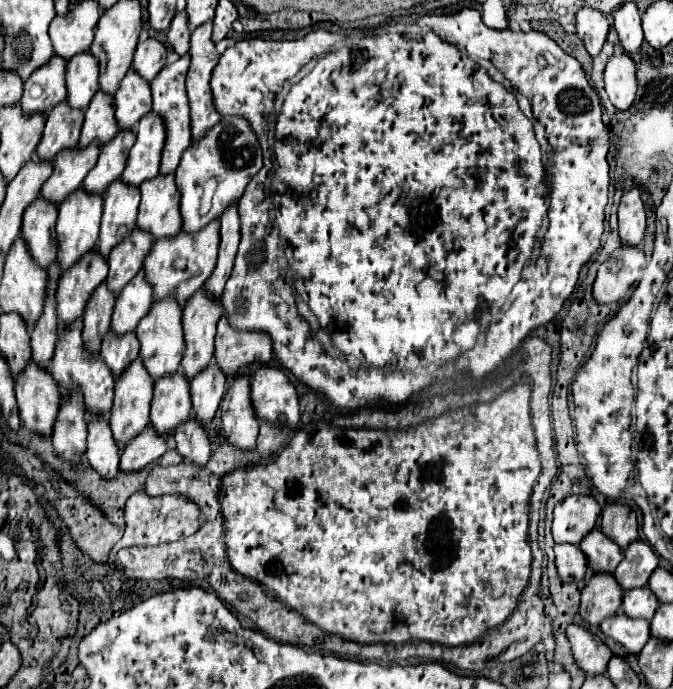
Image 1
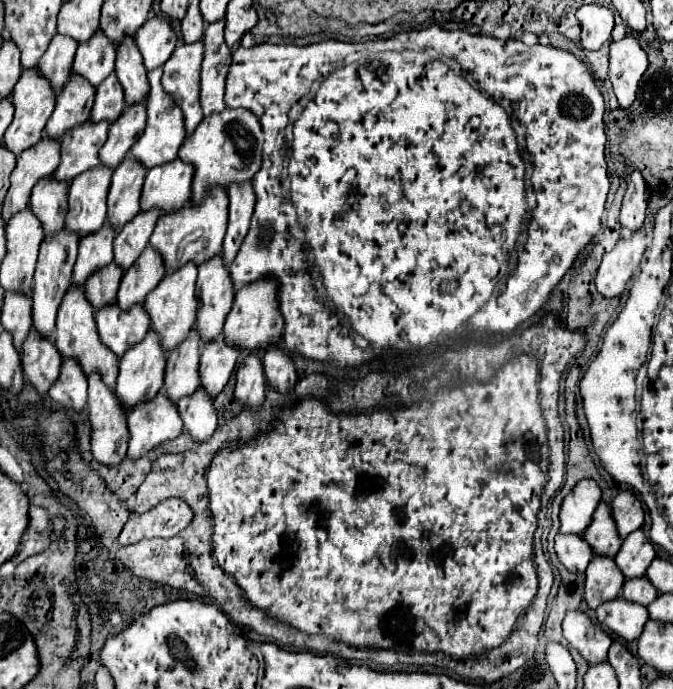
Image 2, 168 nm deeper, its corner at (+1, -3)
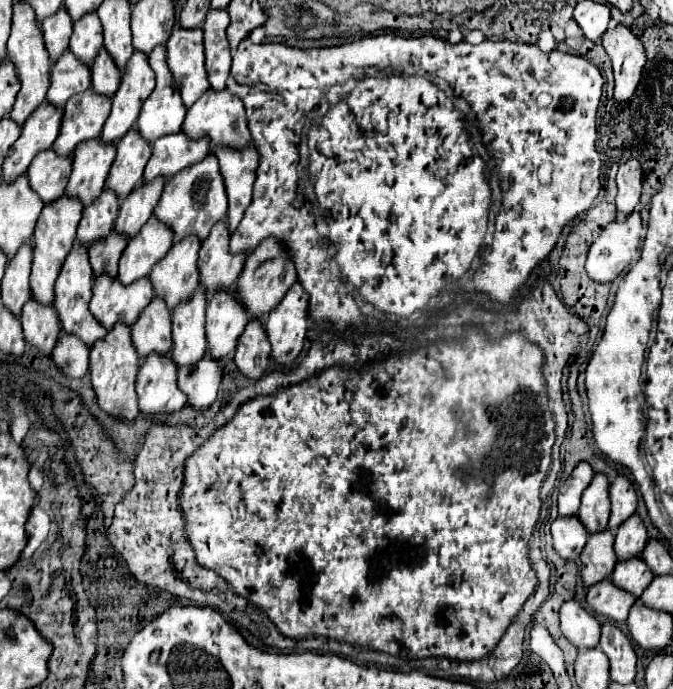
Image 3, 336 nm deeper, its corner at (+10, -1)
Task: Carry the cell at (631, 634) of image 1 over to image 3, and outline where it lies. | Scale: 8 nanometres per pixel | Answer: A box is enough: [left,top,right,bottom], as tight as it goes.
[586,579,636,623]

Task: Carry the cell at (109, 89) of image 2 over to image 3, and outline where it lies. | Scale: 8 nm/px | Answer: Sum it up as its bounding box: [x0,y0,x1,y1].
[92,47,122,95]

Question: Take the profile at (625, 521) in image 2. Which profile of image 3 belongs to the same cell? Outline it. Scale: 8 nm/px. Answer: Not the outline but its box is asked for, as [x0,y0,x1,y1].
[610,475,636,533]

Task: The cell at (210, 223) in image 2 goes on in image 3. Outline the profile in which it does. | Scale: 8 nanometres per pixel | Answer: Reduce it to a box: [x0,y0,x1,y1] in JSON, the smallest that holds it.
[154,155,228,239]

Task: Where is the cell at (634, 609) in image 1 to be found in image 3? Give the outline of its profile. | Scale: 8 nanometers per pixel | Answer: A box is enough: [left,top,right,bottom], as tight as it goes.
[610,557,654,597]

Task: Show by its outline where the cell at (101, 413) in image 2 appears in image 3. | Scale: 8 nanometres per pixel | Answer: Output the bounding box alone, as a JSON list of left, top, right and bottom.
[90,325,140,419]

